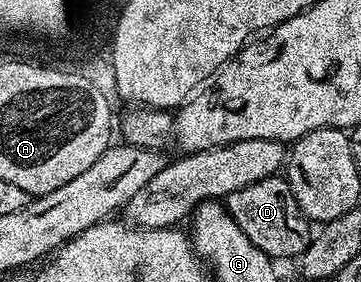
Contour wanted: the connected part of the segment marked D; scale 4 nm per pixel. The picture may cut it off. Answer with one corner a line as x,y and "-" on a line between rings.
285,177
256,180
256,184
248,184
248,188
232,192
224,200
224,205
232,220
240,224
244,236
248,236
248,240
252,240
252,244
256,244
256,248
260,248
260,252
264,252
271,260
297,259
310,246
312,223
302,215
302,209
296,204
290,183

